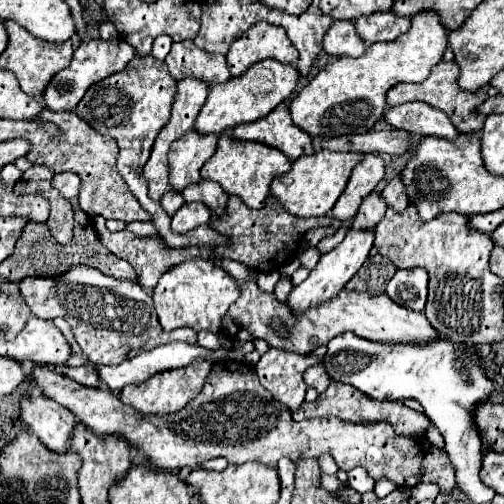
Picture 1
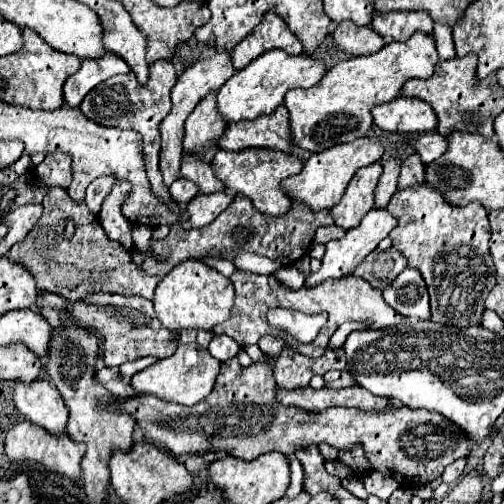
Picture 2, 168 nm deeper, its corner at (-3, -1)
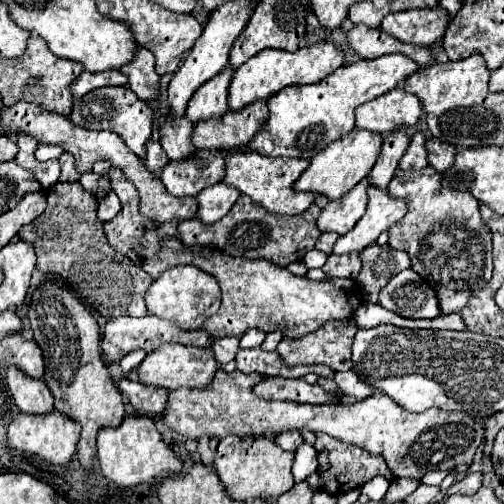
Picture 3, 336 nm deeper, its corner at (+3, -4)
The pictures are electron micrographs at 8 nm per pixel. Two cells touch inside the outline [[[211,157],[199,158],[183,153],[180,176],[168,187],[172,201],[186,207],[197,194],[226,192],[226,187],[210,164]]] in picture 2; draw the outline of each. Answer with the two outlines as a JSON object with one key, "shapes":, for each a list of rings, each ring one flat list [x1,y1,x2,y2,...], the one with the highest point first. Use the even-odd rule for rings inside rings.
{"shapes":[[[183,153,180,176,191,180,198,187,198,194,226,192,226,187,215,173,210,164,211,157,199,158]],[[179,176,168,189,172,201,175,201,178,206,182,207,186,207,189,202,191,202,191,199,195,198,198,194,198,187,196,184,182,176]]]}

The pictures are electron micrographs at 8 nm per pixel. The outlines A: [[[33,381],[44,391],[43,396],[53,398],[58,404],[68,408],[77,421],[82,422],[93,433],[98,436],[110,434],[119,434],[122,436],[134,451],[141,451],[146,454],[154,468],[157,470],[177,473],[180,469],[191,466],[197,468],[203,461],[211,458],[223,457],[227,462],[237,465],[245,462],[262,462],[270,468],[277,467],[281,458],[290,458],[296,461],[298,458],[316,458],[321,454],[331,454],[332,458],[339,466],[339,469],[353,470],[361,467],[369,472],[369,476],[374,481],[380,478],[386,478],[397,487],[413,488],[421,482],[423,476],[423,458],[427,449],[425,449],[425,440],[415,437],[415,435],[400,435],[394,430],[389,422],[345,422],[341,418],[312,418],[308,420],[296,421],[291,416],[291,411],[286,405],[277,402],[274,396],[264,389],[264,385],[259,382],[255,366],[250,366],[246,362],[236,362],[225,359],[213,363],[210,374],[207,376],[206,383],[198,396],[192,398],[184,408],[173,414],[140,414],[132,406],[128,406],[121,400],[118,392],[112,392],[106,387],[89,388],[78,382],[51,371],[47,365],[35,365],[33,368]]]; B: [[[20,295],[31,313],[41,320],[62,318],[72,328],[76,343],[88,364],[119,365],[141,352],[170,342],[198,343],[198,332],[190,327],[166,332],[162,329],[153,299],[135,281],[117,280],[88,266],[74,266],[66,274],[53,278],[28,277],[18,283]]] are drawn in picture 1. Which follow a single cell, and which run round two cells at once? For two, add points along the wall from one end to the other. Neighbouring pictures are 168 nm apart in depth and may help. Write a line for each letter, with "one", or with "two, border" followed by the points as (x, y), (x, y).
A: one
B: one

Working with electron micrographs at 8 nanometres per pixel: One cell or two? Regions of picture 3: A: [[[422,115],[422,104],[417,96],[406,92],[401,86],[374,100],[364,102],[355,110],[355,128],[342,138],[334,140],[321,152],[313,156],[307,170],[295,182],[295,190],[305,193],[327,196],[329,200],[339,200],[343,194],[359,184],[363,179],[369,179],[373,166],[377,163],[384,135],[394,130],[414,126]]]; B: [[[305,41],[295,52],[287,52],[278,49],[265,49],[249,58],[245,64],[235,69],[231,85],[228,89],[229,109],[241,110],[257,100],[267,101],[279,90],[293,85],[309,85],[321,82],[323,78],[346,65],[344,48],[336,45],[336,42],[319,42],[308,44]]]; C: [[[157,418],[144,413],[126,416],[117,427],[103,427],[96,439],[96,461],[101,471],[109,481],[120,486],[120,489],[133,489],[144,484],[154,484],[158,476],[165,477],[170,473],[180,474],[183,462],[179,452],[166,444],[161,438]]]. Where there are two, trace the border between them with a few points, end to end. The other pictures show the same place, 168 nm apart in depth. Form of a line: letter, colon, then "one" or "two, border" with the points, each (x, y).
A: two, border (355, 127), (377, 131), (383, 135)
B: one
C: one

